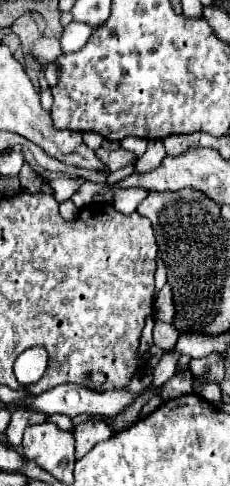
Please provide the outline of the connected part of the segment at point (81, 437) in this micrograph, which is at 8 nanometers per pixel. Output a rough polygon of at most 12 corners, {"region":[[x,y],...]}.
{"region":[[101,421],[77,425],[75,457],[87,455],[111,431]]}

